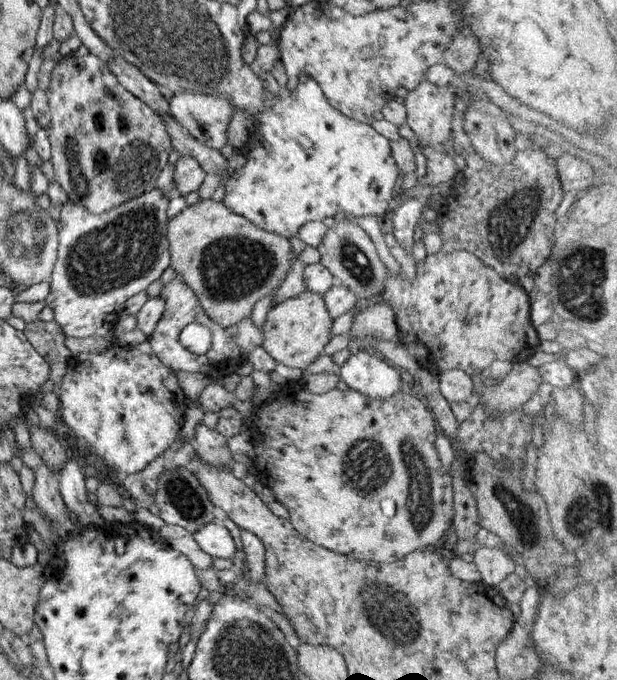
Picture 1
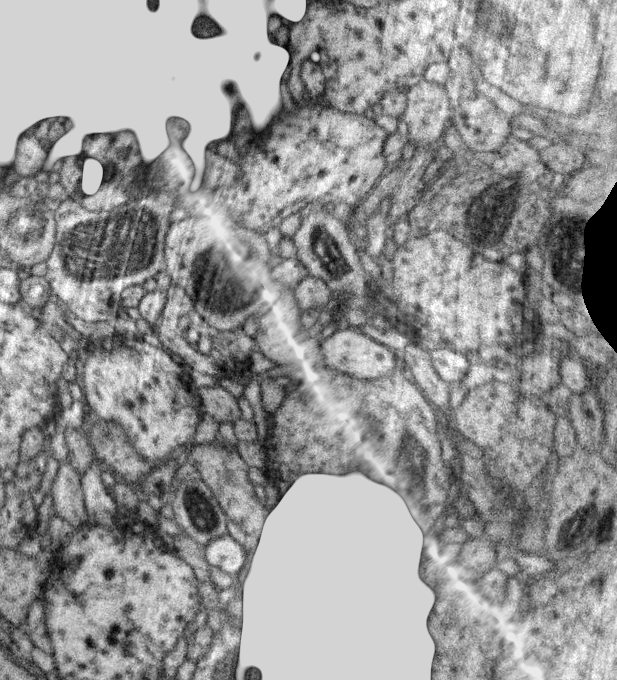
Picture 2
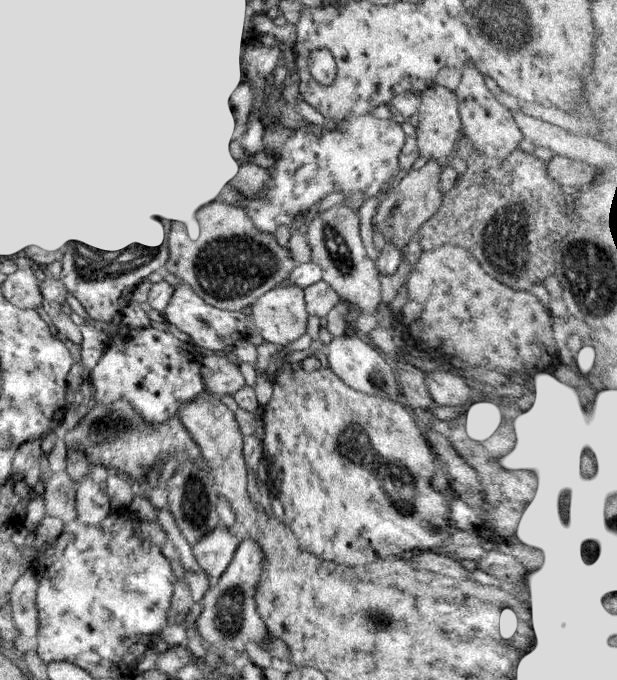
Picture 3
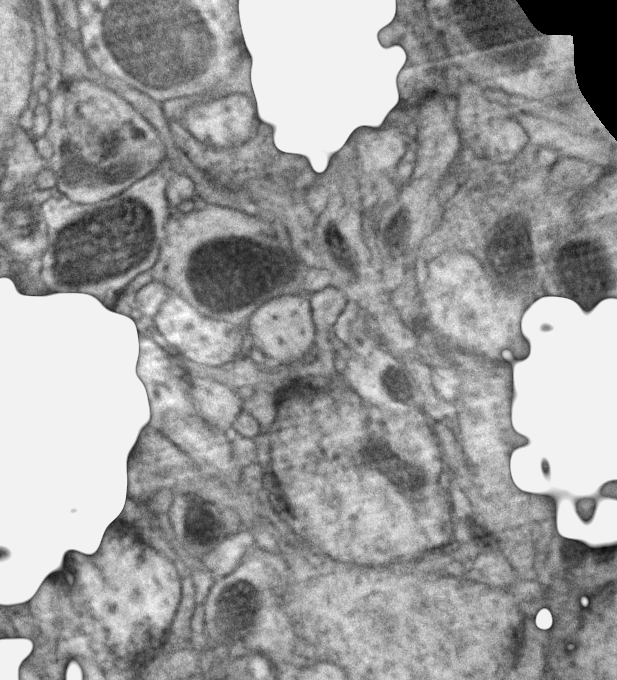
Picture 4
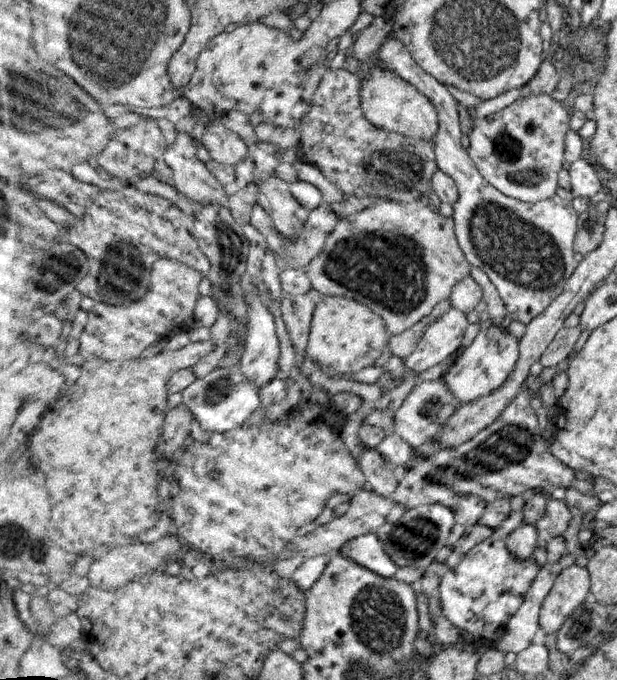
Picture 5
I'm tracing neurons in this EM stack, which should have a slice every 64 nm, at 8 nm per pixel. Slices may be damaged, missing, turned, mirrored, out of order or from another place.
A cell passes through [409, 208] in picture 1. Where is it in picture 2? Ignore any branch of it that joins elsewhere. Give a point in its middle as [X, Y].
[375, 224]

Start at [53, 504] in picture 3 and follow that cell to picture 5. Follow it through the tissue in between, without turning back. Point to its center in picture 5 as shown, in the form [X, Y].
[554, 524]

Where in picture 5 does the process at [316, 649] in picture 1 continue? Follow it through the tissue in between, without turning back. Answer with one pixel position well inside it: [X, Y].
[281, 674]

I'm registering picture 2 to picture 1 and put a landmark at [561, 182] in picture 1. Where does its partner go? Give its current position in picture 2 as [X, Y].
[548, 165]

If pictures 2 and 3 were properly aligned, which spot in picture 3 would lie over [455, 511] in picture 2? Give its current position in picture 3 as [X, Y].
[460, 527]

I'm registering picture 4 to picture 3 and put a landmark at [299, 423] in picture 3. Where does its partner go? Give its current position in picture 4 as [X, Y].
[308, 442]

